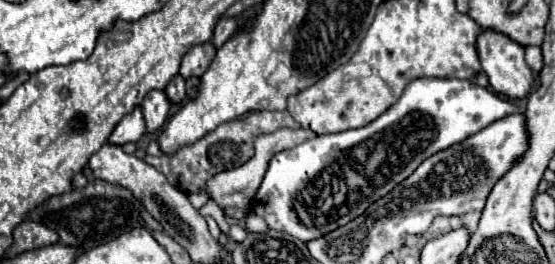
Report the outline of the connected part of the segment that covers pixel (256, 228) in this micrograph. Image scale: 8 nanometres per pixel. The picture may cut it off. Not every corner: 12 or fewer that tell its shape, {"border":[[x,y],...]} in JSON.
{"border":[[261,216],[245,218],[247,232],[265,232],[267,224]]}

